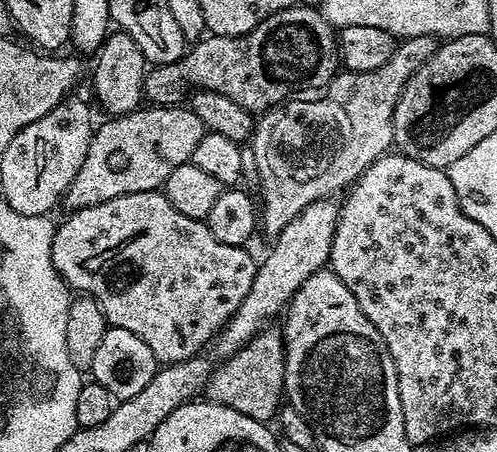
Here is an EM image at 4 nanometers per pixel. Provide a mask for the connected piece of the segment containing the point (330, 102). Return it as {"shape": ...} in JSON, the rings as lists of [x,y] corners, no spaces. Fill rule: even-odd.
{"shape":[[[406,41],[398,45],[387,64],[362,74],[340,72],[330,80],[329,87],[318,98],[294,97],[260,115],[261,122],[259,118],[251,135],[251,145],[257,169],[255,178],[261,181],[259,226],[262,231],[265,229],[269,240],[276,239],[277,234],[283,232],[283,228],[291,224],[291,220],[295,220],[303,208],[307,208],[307,204],[317,202],[320,198],[329,198],[345,180],[356,179],[393,146],[395,104],[407,80],[422,61],[421,46],[420,41]]]}

